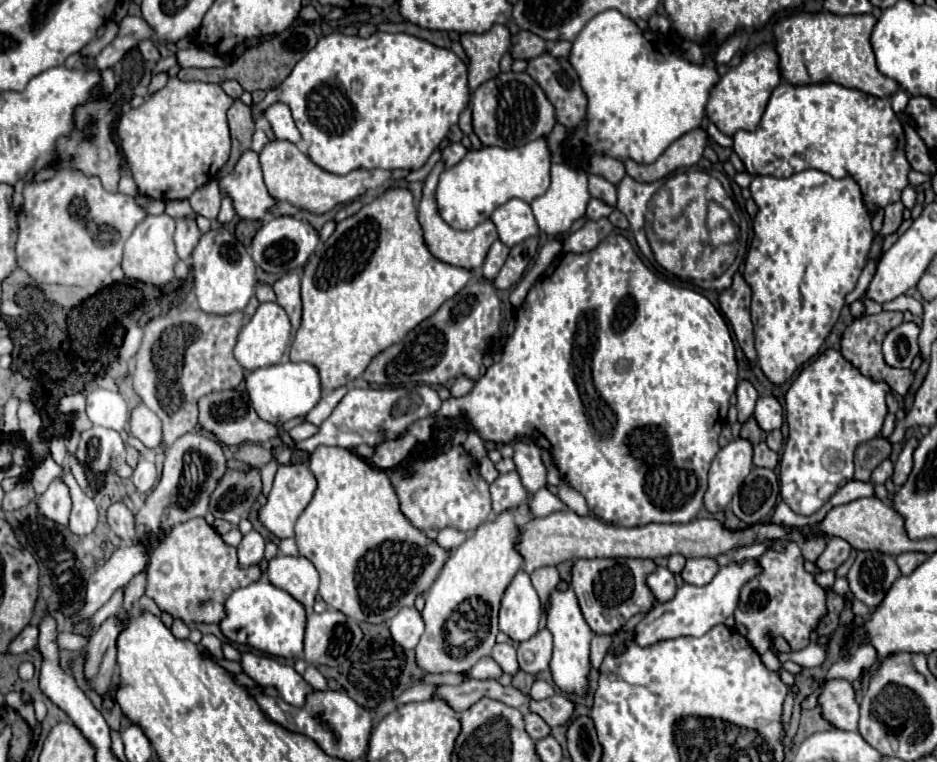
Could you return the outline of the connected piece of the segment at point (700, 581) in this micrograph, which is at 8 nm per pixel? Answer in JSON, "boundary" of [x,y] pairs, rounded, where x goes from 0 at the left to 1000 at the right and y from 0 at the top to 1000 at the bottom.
{"boundary":[[[758,731],[734,734],[728,749],[728,760],[739,768],[753,768],[764,755],[764,747],[768,747],[768,741]]]}

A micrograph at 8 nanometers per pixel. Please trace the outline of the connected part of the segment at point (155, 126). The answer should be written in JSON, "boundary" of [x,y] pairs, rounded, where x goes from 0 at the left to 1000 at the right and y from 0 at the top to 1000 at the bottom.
{"boundary":[[[184,101],[175,117],[166,119],[147,143],[134,146],[126,159],[126,180],[147,251],[175,264],[201,261],[222,235],[228,235],[245,206],[241,148],[248,133],[250,127],[241,125],[235,112],[216,106],[199,109]]]}

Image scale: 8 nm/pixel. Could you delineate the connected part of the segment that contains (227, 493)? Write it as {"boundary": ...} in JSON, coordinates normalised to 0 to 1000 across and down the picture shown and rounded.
{"boundary":[[[243,615],[243,621],[239,621],[239,626],[233,631],[222,665],[228,678],[254,689],[258,681],[265,678],[267,668],[275,660],[277,650],[277,615]]]}

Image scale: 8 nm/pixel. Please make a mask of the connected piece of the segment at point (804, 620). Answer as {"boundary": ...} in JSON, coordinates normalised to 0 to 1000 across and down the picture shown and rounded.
{"boundary":[[[839,713],[837,726],[820,720],[809,734],[809,741],[813,744],[813,749],[790,776],[790,794],[783,804],[785,815],[798,823],[796,836],[809,857],[820,854],[820,828],[826,836],[835,833],[843,844],[845,854],[858,852],[864,841],[864,831],[871,825],[875,810],[882,804],[882,776],[871,768],[869,755],[858,747],[858,734],[850,713]]]}

